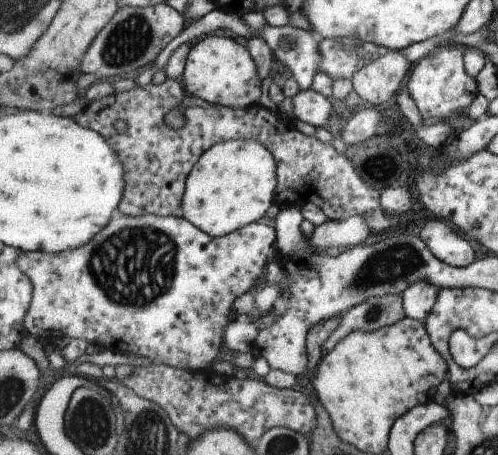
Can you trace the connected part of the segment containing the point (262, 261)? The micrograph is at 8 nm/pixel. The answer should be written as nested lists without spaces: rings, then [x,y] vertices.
[[[117,211],[111,221],[103,228],[89,243],[62,251],[57,254],[50,254],[42,251],[21,252],[18,255],[17,263],[24,274],[27,274],[34,285],[34,300],[26,315],[25,325],[29,334],[36,337],[49,337],[59,339],[61,337],[77,338],[87,340],[91,344],[97,344],[104,349],[114,350],[125,355],[138,355],[149,358],[153,361],[162,361],[163,364],[186,370],[211,369],[213,361],[221,353],[221,345],[225,343],[226,329],[234,318],[231,319],[231,311],[235,301],[247,293],[258,289],[263,283],[269,280],[270,270],[273,259],[276,257],[276,243],[278,234],[273,224],[270,222],[259,221],[246,225],[229,235],[222,238],[208,236],[202,229],[195,227],[187,218],[181,214],[168,216],[156,216],[152,213],[149,216],[126,216]]]

